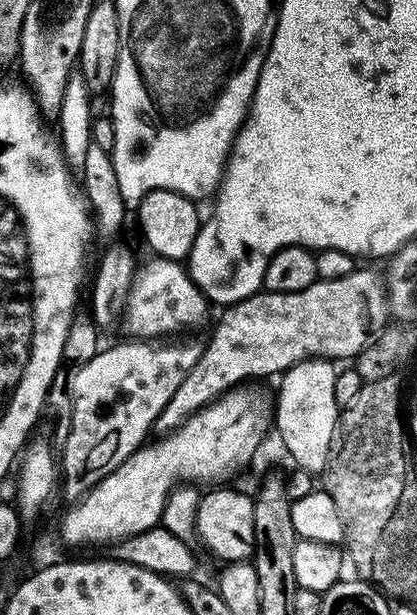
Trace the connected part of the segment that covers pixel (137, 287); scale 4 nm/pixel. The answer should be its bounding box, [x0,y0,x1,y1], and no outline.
[124,256,208,340]

